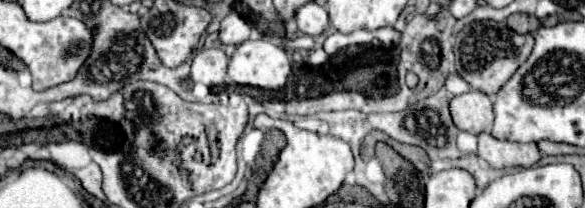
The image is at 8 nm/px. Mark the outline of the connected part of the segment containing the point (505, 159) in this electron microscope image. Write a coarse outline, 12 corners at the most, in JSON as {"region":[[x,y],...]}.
{"region":[[479,135],[479,157],[495,169],[533,167],[537,143]]}

